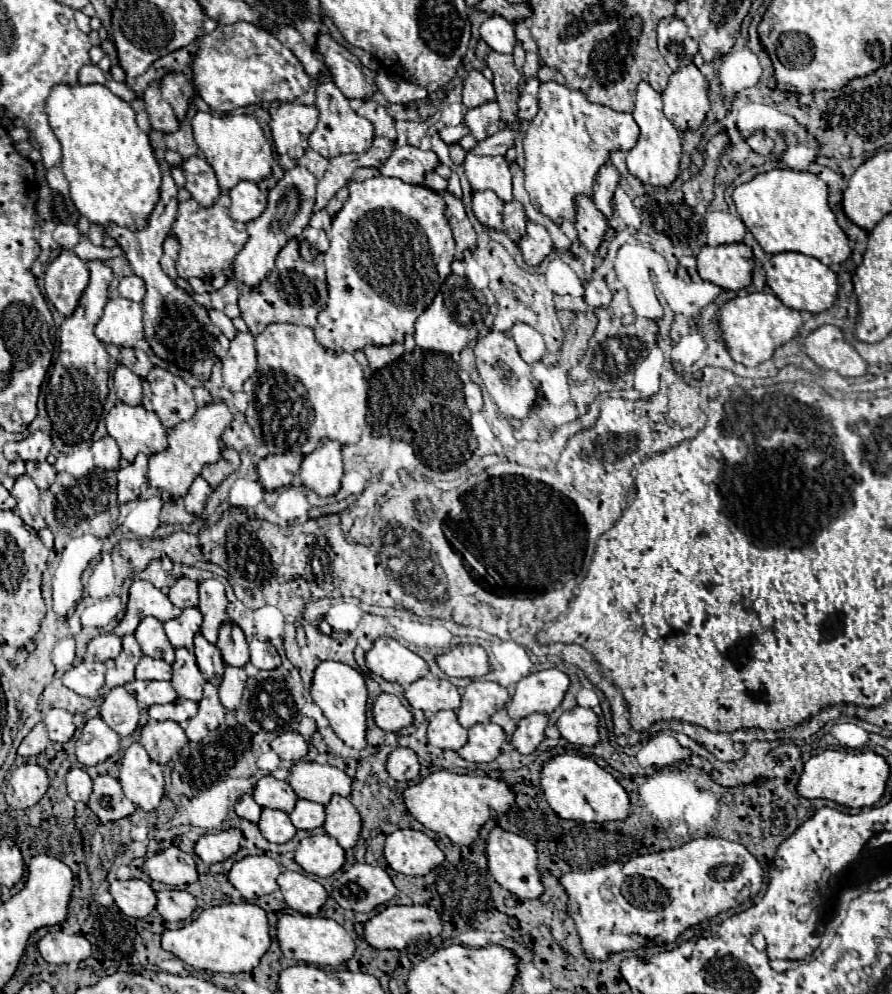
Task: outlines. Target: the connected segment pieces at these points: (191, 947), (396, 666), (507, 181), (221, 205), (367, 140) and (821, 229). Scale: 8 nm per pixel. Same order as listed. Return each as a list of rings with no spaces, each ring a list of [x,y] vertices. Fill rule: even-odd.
[[[223,904],[205,908],[195,920],[177,930],[165,930],[161,948],[185,964],[209,972],[249,972],[271,944],[267,914],[255,904]]]
[[[377,638],[373,642],[373,648],[365,654],[367,668],[381,676],[387,682],[397,684],[411,684],[413,680],[423,678],[429,670],[421,656],[411,652],[407,646],[393,638]]]
[[[467,152],[463,170],[473,190],[493,190],[505,202],[513,198],[511,172],[503,156],[479,156]]]
[[[223,194],[213,206],[203,208],[195,200],[187,200],[179,204],[177,220],[171,226],[171,236],[175,236],[181,244],[177,258],[177,272],[181,278],[197,276],[201,280],[212,279],[226,269],[235,258],[235,254],[243,248],[248,240],[247,226],[229,216],[229,196]]]
[[[325,78],[321,84],[315,86],[317,92],[317,110],[321,112],[321,120],[317,124],[317,128],[313,130],[313,134],[309,136],[309,146],[321,154],[323,158],[335,158],[339,154],[349,154],[349,152],[365,152],[369,148],[369,144],[373,142],[373,126],[367,118],[359,116],[357,112],[351,110],[349,100],[343,96],[343,92],[333,84],[333,80]]]
[[[775,168],[737,186],[731,196],[743,224],[767,254],[801,252],[817,258],[825,266],[833,266],[845,262],[853,250],[853,244],[841,232],[829,210],[827,184],[811,172]]]

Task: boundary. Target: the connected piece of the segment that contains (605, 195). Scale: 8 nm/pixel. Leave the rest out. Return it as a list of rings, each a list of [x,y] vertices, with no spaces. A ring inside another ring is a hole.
[[[603,164],[599,174],[597,174],[597,182],[593,184],[593,202],[595,206],[609,218],[613,208],[611,208],[611,198],[613,198],[613,192],[617,188],[617,182],[619,182],[619,172],[613,164]]]

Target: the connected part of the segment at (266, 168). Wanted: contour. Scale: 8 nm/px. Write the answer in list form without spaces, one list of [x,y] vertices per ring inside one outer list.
[[[197,112],[191,124],[193,124],[195,142],[201,148],[207,162],[213,166],[219,186],[223,190],[233,188],[237,180],[259,182],[271,174],[273,148],[269,140],[263,136],[263,130],[255,116],[247,116],[247,114],[217,116],[213,112]]]

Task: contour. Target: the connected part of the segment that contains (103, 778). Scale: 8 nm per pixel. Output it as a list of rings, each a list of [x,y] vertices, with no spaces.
[[[99,774],[95,778],[87,806],[101,820],[119,820],[131,816],[137,810],[137,806],[125,796],[119,780],[109,774]]]

